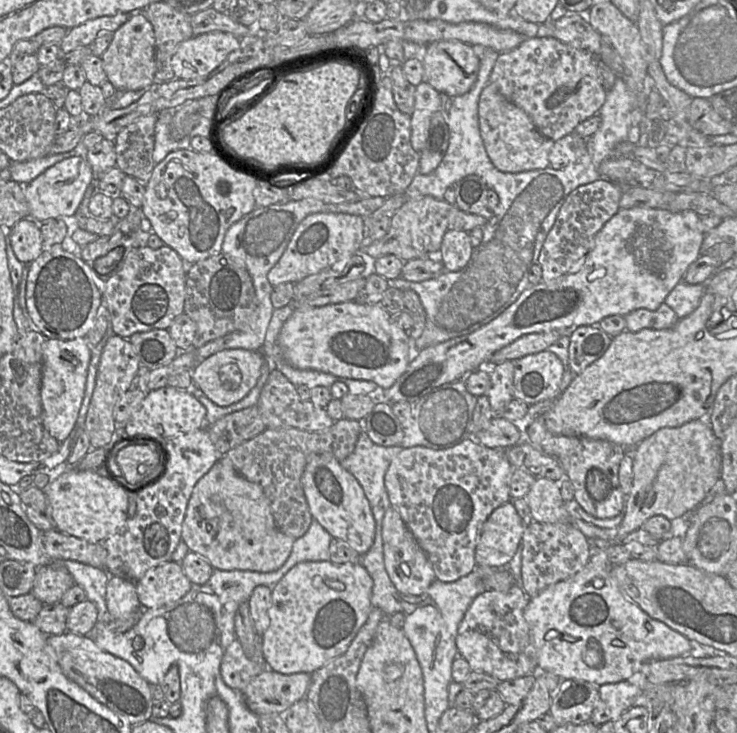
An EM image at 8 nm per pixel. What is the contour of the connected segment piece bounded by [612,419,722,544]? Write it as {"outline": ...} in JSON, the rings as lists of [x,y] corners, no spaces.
{"outline":[[[706,419],[689,421],[679,427],[660,428],[630,450],[633,483],[626,495],[624,516],[612,544],[624,543],[629,533],[642,528],[654,515],[680,521],[692,514],[721,478],[721,440]]]}

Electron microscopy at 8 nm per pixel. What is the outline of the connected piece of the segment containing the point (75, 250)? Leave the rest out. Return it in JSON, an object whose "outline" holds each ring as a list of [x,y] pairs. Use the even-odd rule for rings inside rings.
{"outline":[[[83,153],[56,163],[24,186],[31,219],[37,223],[42,223],[51,218],[62,218],[67,223],[67,233],[64,240],[60,244],[51,246],[53,250],[63,249],[77,257],[81,257],[82,246],[72,239],[74,230],[79,228],[75,214],[93,180],[93,171]]]}

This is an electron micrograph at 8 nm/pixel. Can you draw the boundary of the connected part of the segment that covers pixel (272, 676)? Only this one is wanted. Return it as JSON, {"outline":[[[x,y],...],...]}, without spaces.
{"outline":[[[266,669],[241,691],[247,707],[256,715],[283,715],[295,702],[303,699],[312,683],[312,674],[281,674]]]}

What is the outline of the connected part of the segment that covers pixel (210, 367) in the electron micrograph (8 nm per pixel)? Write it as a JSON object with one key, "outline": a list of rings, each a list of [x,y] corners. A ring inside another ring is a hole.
{"outline":[[[228,349],[199,361],[191,370],[194,387],[203,392],[212,402],[221,407],[234,404],[255,387],[265,357],[260,350]]]}

